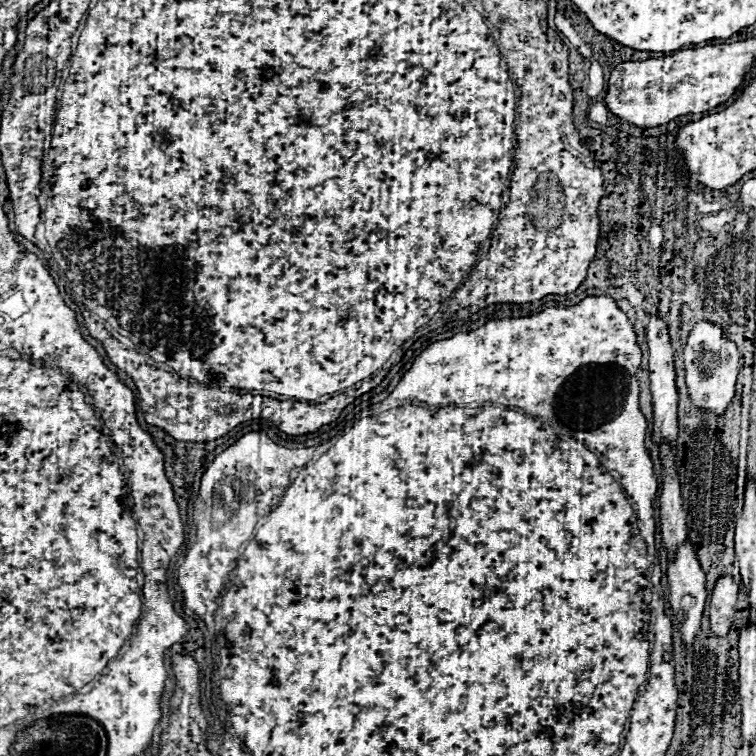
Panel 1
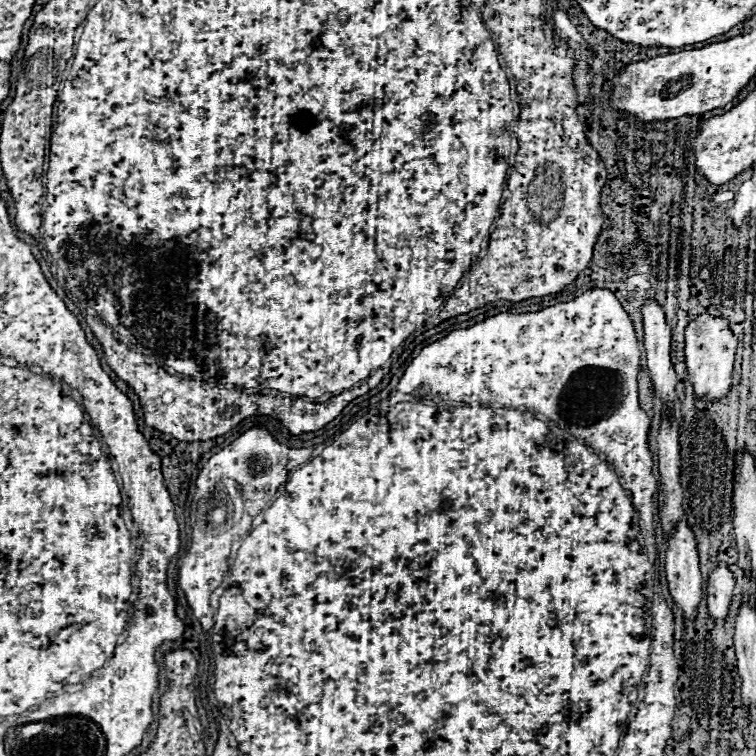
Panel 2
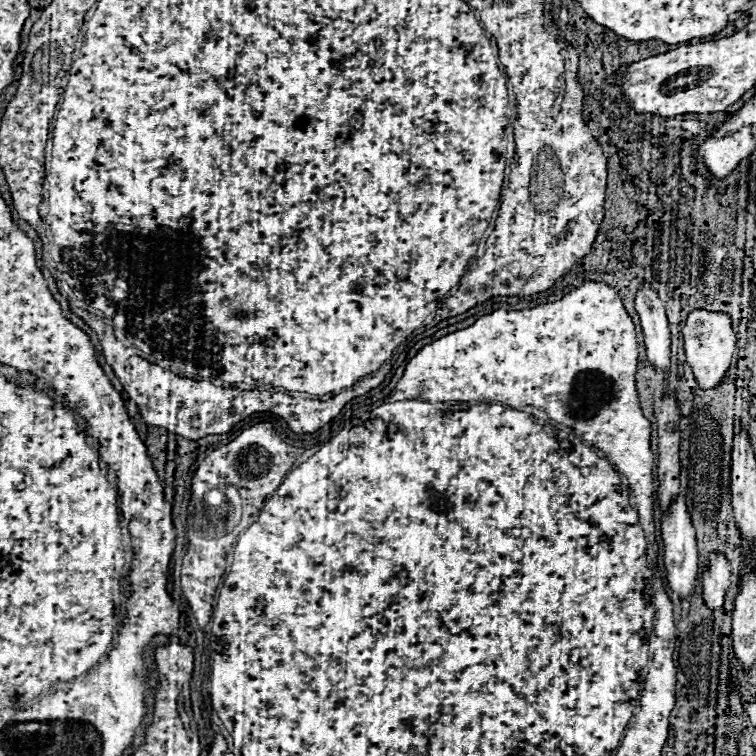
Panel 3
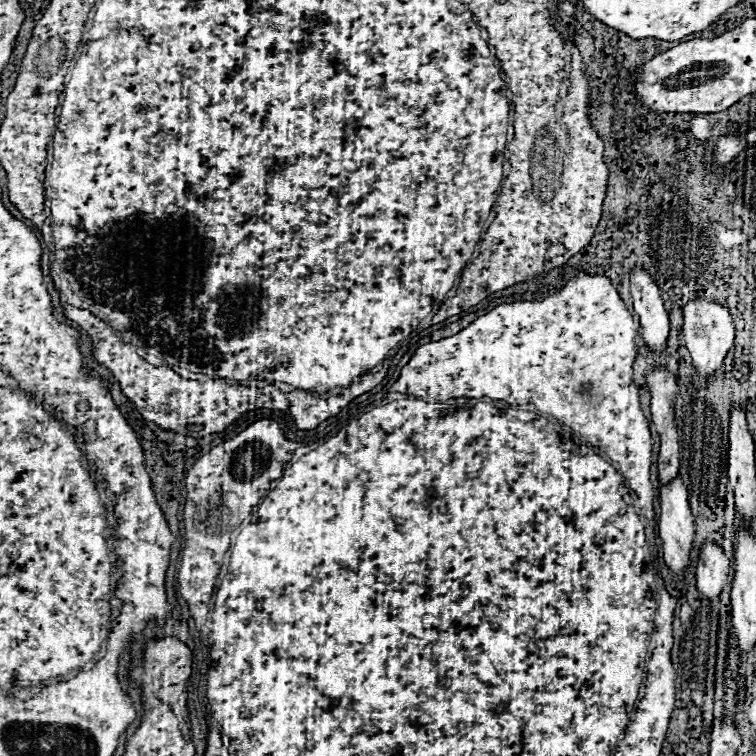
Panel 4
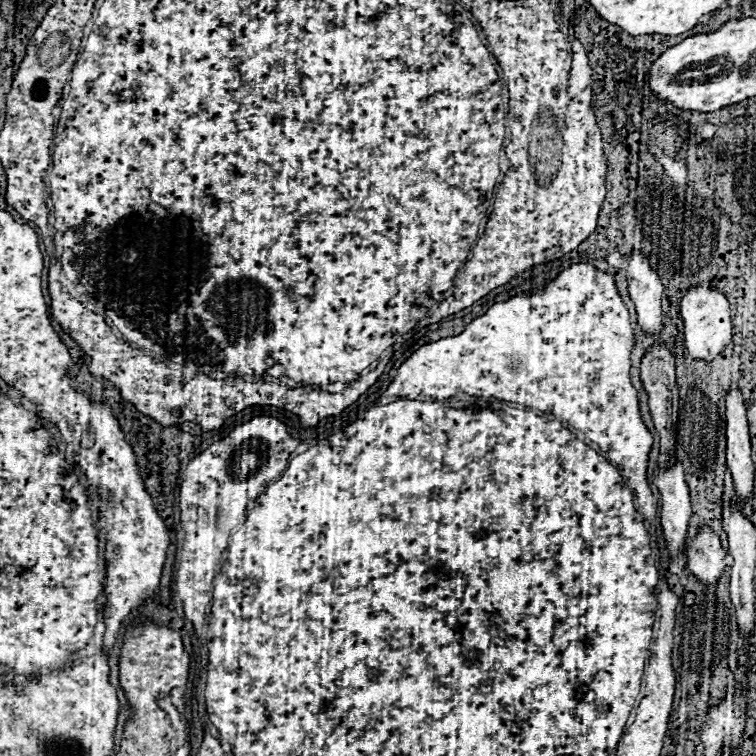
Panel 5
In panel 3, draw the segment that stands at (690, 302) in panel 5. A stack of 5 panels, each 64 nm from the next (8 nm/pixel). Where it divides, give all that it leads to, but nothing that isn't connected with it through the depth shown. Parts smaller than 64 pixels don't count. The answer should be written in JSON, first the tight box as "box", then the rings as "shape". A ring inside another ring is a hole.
{"box":[682,310,736,390],"shape":[[[708,310],[690,312],[686,326],[682,328],[682,338],[684,338],[684,348],[686,348],[686,362],[696,376],[698,388],[712,390],[720,386],[736,350],[736,334],[732,330],[728,314],[708,312]]]}

